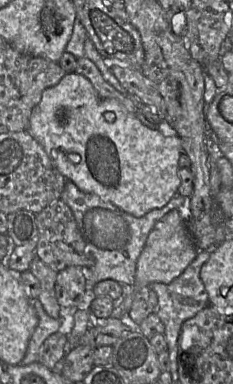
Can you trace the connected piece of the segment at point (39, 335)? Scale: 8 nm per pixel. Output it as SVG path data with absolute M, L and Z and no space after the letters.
M29 298L30 303L36 313L38 323L29 340L26 355L21 365L26 366L38 362L38 354L43 342L60 329L60 318L50 317L44 310L41 302L36 298Z

